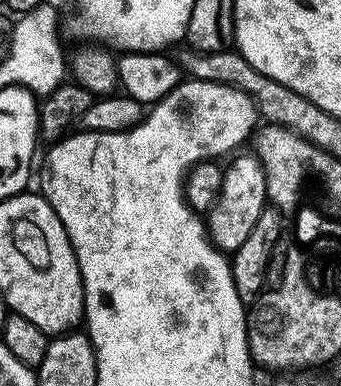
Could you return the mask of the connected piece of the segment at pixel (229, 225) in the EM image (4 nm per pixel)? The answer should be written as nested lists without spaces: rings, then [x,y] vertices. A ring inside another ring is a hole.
[[[234,155],[232,157],[234,160],[230,162],[229,168],[227,164],[221,178],[220,195],[207,213],[208,239],[215,249],[225,254],[232,254],[236,248],[243,246],[243,238],[247,238],[247,234],[251,234],[259,214],[267,204],[265,172],[256,155],[248,155]]]

